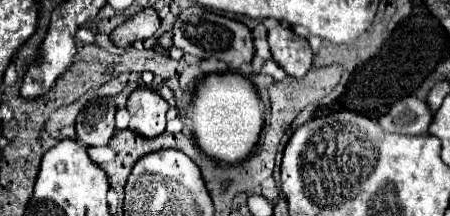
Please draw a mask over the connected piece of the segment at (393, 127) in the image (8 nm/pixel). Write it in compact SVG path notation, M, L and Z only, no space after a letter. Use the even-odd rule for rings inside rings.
M405 97L397 101L385 117L379 119L381 127L389 133L403 133L403 135L423 135L427 133L433 121L433 111L429 109L427 101L417 97Z

